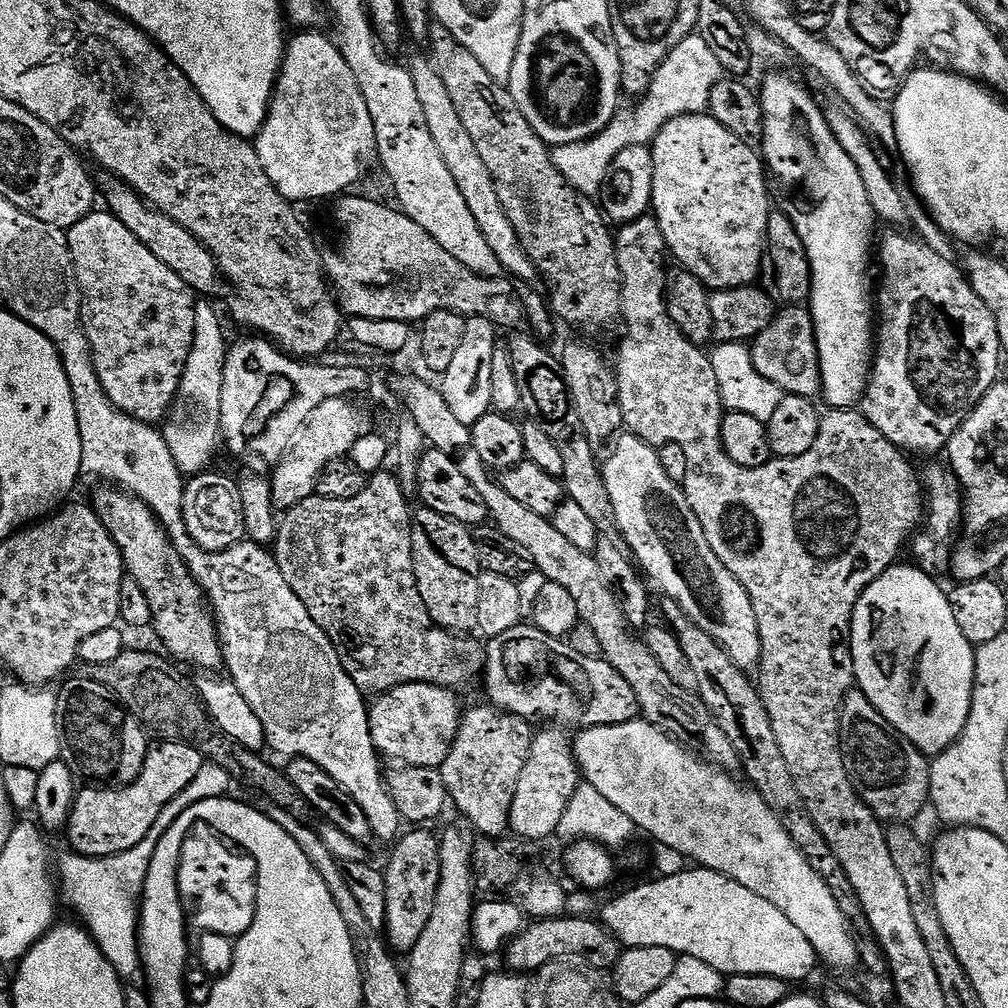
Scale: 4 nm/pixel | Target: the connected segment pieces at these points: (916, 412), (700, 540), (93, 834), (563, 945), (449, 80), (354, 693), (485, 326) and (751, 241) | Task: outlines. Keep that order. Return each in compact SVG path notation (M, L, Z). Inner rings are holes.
M904 230L889 231L889 236L878 244L878 335L874 340L874 359L872 361L872 374L868 378L868 389L864 392L864 399L860 401L858 408L864 417L890 441L895 448L905 453L912 452L940 452L948 447L948 440L960 429L962 422L978 406L978 402L997 384L1000 376L1000 355L1002 349L998 338L998 322L994 322L994 314L986 310L986 302L974 294L967 276L959 267L956 268L940 252L935 252L928 244L915 240Z
M620 434L615 437L612 446L612 453L603 457L602 471L604 485L610 494L612 519L615 527L620 527L620 532L624 535L623 543L627 551L634 557L643 575L649 581L652 579L664 591L663 595L667 599L678 602L684 613L695 624L702 626L702 630L706 630L706 634L710 634L710 638L714 638L714 642L718 642L718 646L722 646L722 650L726 650L730 658L734 658L738 667L745 670L755 669L760 663L760 635L750 594L742 586L742 582L738 582L738 578L734 578L734 574L730 574L730 570L726 570L726 566L718 562L718 554L710 550L710 542L706 542L702 522L698 522L694 510L690 510L690 502L683 487L676 484L674 478L667 476L666 470L662 470L659 451L642 438Z
M157 739L149 743L142 774L138 774L133 784L124 788L81 787L66 825L71 851L81 856L117 856L130 850L130 846L138 846L138 842L146 838L150 826L154 826L158 814L162 814L162 806L198 775L204 763L205 756L194 750L194 746L180 744L177 740Z
M561 914L529 923L524 931L508 941L503 956L505 955L504 960L509 964L507 967L513 973L534 974L546 962L563 956L586 958L590 966L610 970L618 962L621 951L620 939L610 929L605 928L599 919Z
M433 23L430 29L430 40L431 44L433 43L430 59L436 65L438 78L442 78L443 84L446 85L446 90L449 92L452 101L454 101L454 106L457 108L459 116L462 117L462 123L466 125L466 131L469 132L470 138L474 138L474 146L478 146L478 155L482 157L482 162L486 162L486 170L490 170L490 178L494 180L494 190L498 192L498 202L502 202L502 210L506 212L506 218L510 218L510 226L514 226L514 234L518 234L518 242L522 242L522 250L526 250L530 262L534 262L537 273L541 277L545 276L548 279L549 293L547 292L547 295L550 297L550 308L554 313L555 319L557 321L565 320L570 327L581 328L584 332L606 331L615 320L617 323L621 319L620 290L622 285L620 283L620 271L618 270L618 258L616 257L614 232L603 211L598 207L597 201L593 197L583 196L578 189L570 186L570 182L566 182L566 178L562 178L558 166L554 166L552 161L549 145L545 144L542 138L538 138L534 126L530 126L530 122L526 122L526 114L522 114L522 110L518 110L518 102L514 102L514 98L508 93L507 87L494 82L494 78L490 78L490 74L486 74L486 70L482 67L482 62L478 62L478 58L474 58L474 54L470 54L470 50L466 50L466 46L462 46L462 42L458 42L453 38L450 30L446 30L446 26Z
M183 514L176 516L176 528L174 526L168 528L168 537L172 539L172 544L178 550L178 554L187 562L188 568L195 576L201 588L204 589L204 595L207 596L209 605L214 609L214 615L218 621L220 629L220 643L224 646L224 663L223 667L228 668L227 675L233 684L238 686L238 690L242 694L242 698L246 698L246 702L250 702L250 710L254 710L254 714L258 714L258 719L264 727L267 747L273 748L276 752L281 752L284 758L310 758L310 762L318 762L318 766L322 766L322 770L326 770L326 774L330 774L330 778L334 778L334 782L338 782L344 787L354 798L354 802L358 802L358 806L362 806L362 814L366 814L366 818L372 827L373 837L378 841L388 840L392 842L401 835L402 817L398 806L394 804L392 793L388 791L386 783L385 769L380 769L382 757L377 752L372 735L370 734L370 726L368 725L368 709L365 693L358 690L358 686L354 686L354 678L350 678L350 674L346 674L346 670L342 666L342 662L338 658L338 650L334 650L334 646L330 642L330 638L318 626L318 622L314 622L314 618L310 618L310 610L306 610L306 606L302 606L302 598L298 598L298 594L294 594L294 590L290 590L290 582L286 582L286 578L282 578L282 570L278 570L275 555L267 547L253 544L251 542L241 543L235 548L228 548L225 552L207 552L202 550L202 546L198 546L194 542L194 538L190 538L190 534L186 530L186 518Z
M469 316L466 319L466 331L462 334L462 342L450 362L450 370L442 373L438 387L442 398L446 398L446 406L458 417L458 422L469 426L476 424L478 418L493 411L490 398L490 365L494 363L494 350L498 346L496 340L497 325L485 316Z
M710 114L679 116L660 126L656 134L656 141L650 144L654 162L651 211L668 243L668 252L680 259L677 260L679 267L695 274L709 289L755 285L760 263L763 265L766 260L770 211L770 193L761 153L730 134L730 130Z

